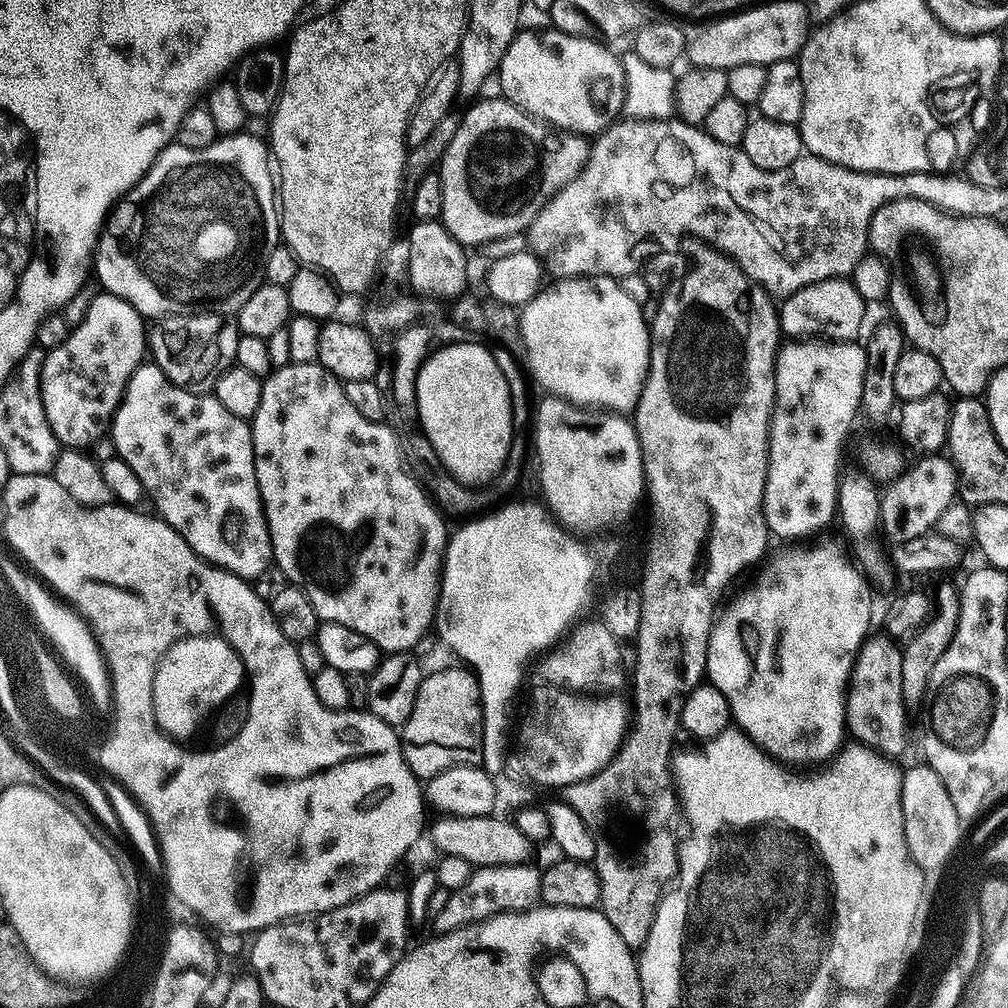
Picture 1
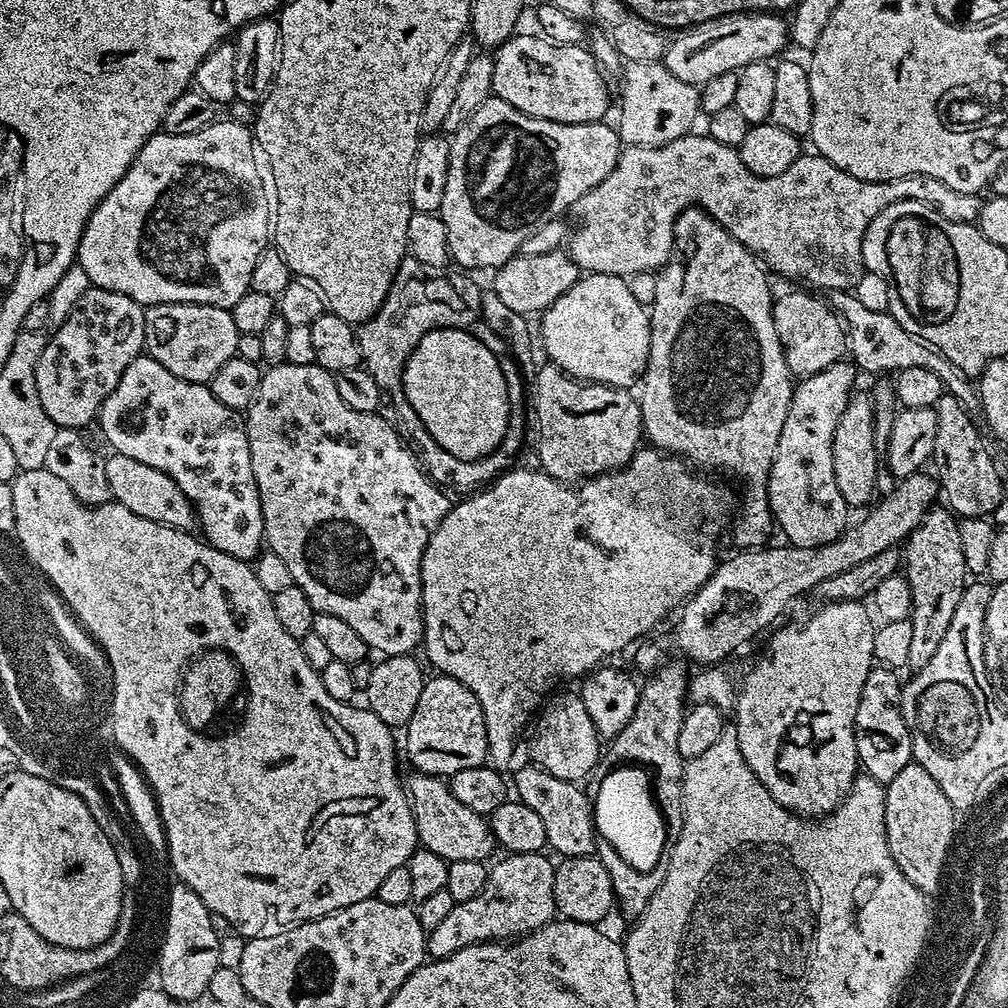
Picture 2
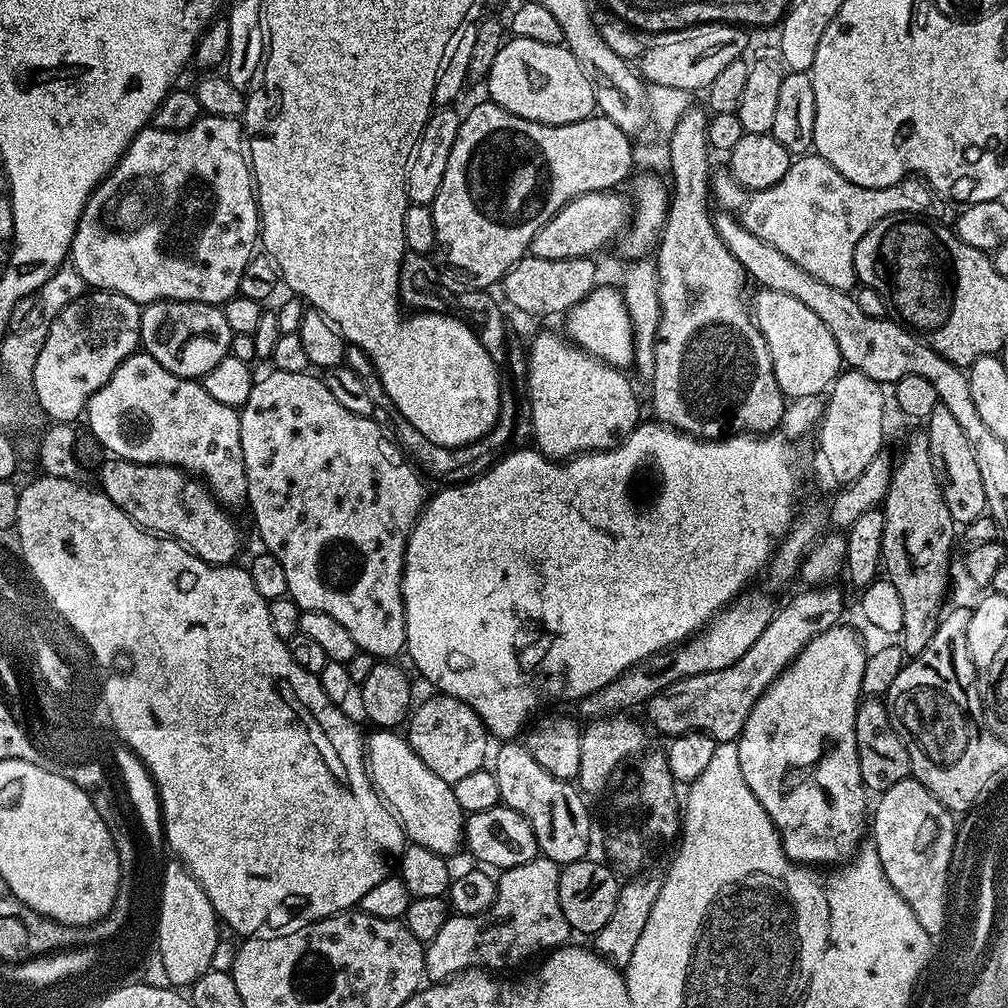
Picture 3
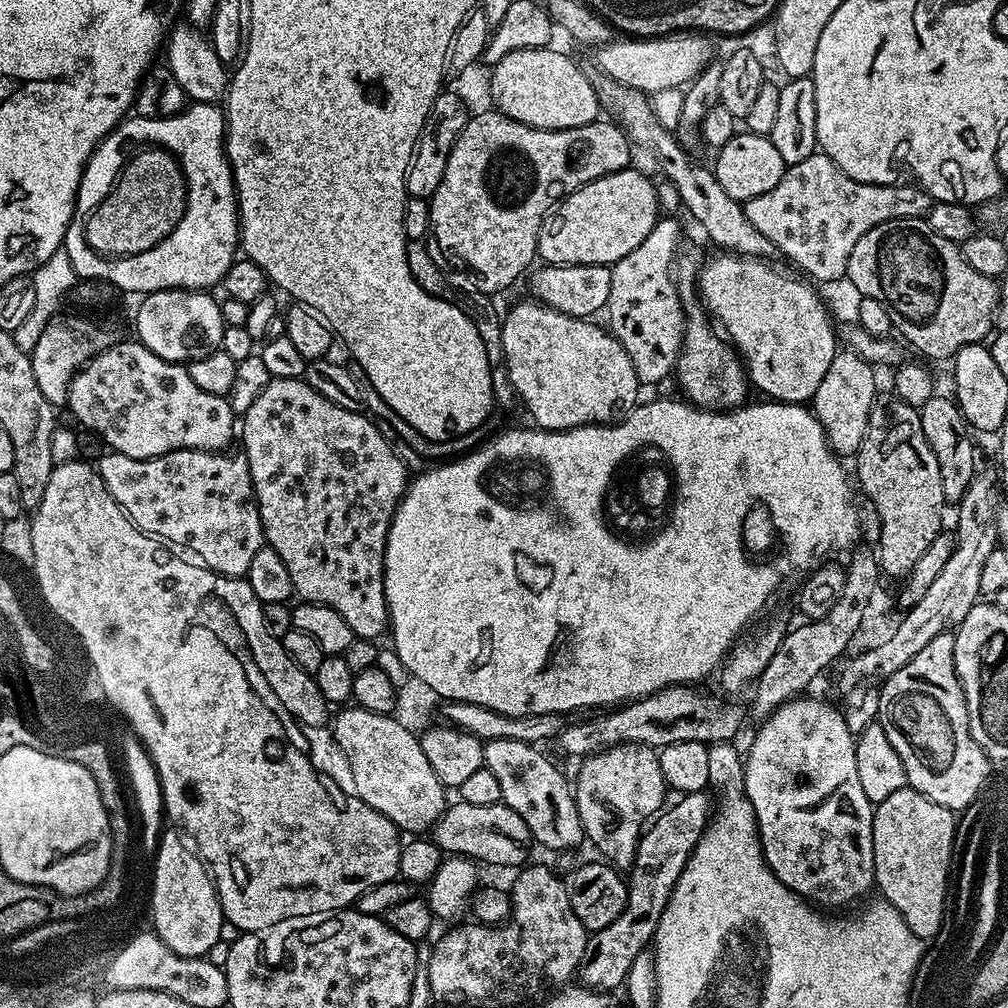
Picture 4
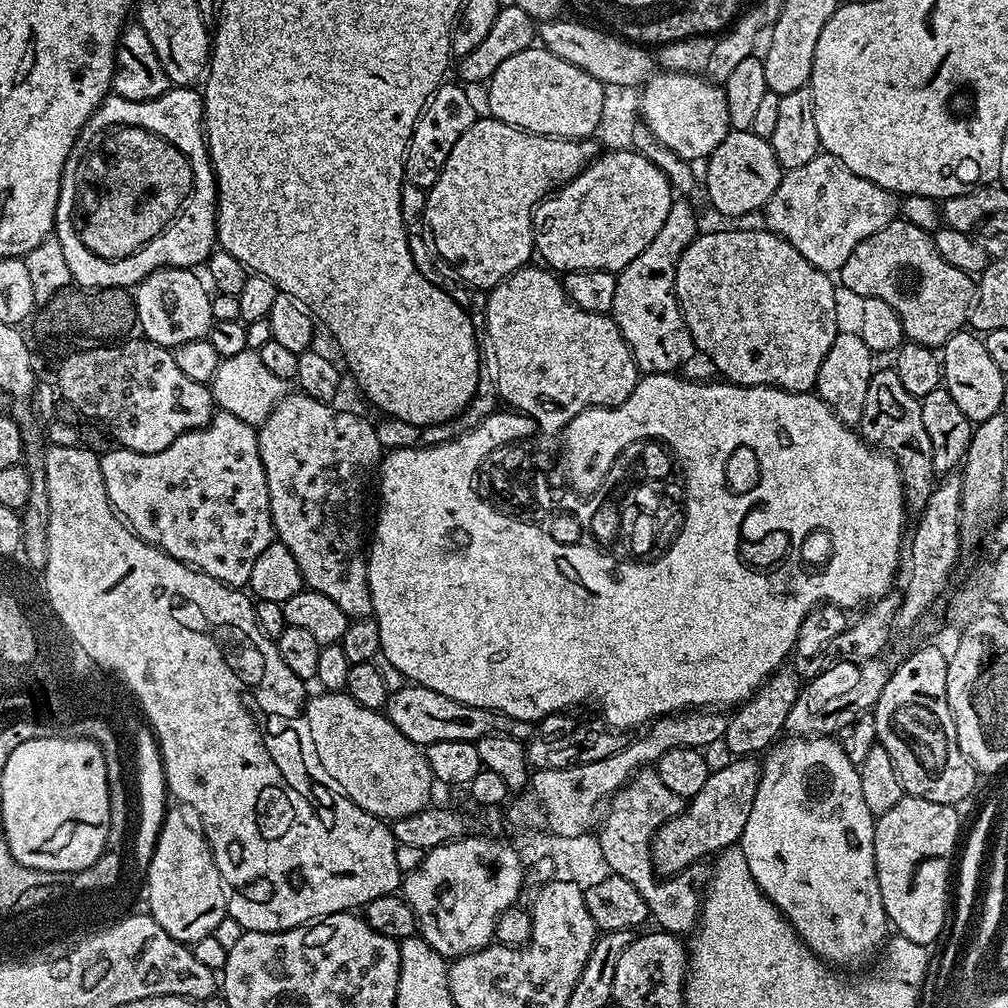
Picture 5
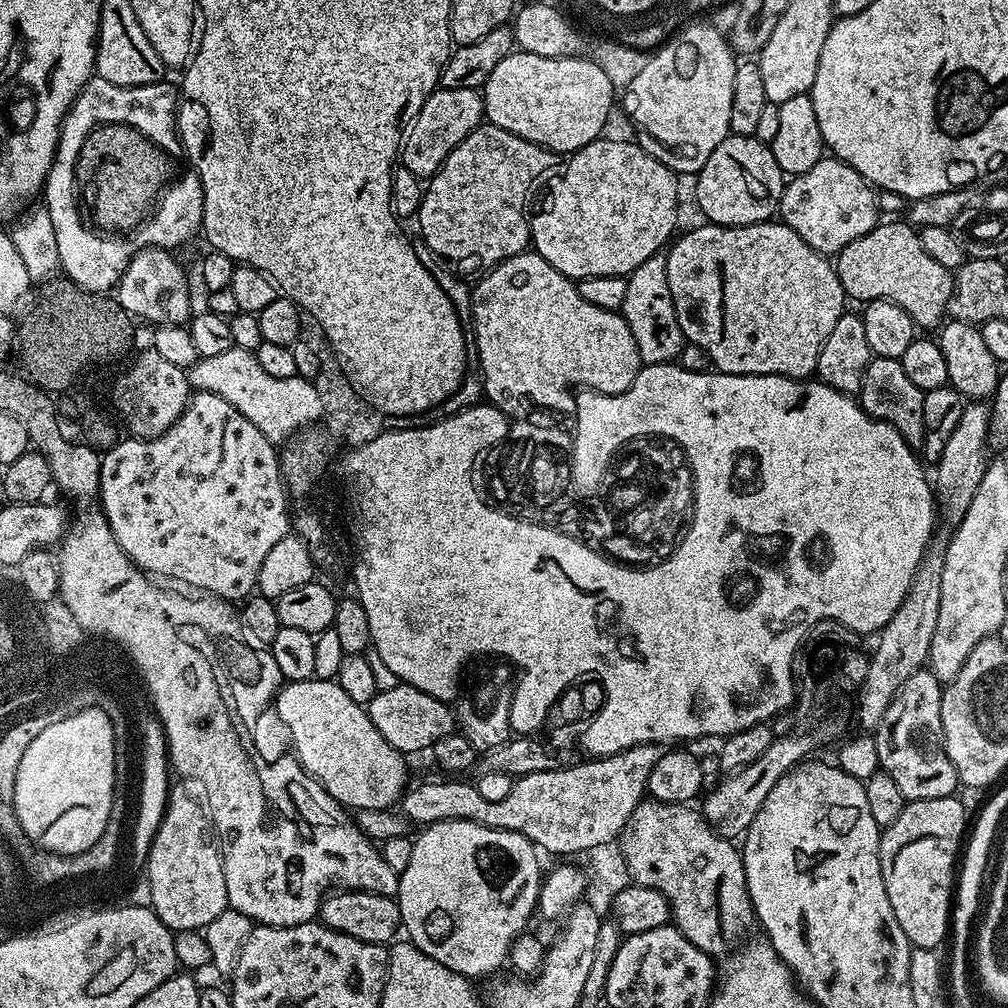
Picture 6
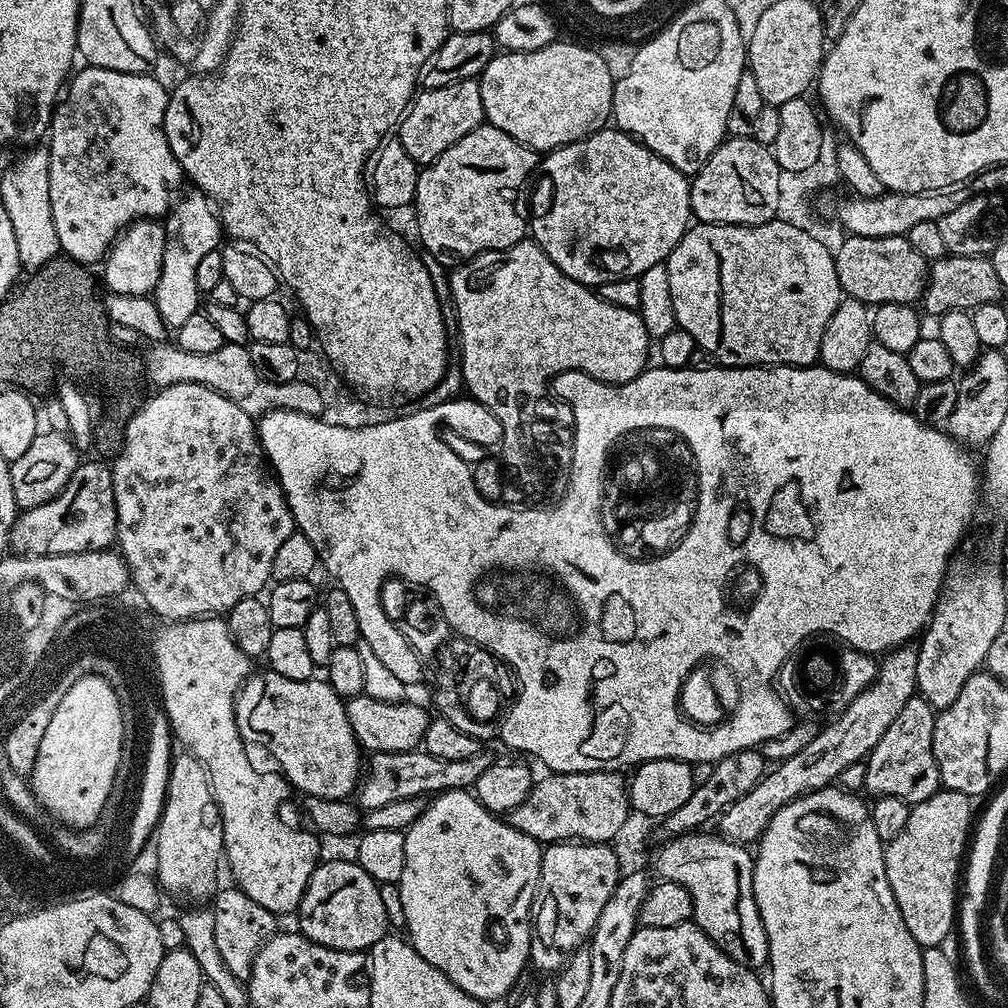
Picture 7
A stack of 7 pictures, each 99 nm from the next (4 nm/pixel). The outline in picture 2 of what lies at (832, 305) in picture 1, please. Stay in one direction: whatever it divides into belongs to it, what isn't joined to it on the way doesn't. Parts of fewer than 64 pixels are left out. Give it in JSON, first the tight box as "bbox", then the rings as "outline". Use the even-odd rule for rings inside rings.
{"bbox":[772,292,848,378],"outline":[[[808,292],[777,295],[772,306],[774,326],[784,348],[785,360],[796,378],[816,375],[831,364],[843,361],[848,347],[843,319],[825,301],[824,305],[818,297],[811,296],[816,294]]]}

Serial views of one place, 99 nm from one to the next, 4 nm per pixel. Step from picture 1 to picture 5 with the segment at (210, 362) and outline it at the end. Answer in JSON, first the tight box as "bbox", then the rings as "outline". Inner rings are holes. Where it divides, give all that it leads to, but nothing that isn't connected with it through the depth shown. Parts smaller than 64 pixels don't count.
{"bbox":[135,268,213,350],"outline":[[[160,268],[157,272],[151,272],[142,283],[135,285],[136,322],[139,331],[144,331],[141,332],[143,339],[175,350],[179,344],[207,337],[213,322],[212,296],[205,281],[200,281],[196,274],[190,268]]]}

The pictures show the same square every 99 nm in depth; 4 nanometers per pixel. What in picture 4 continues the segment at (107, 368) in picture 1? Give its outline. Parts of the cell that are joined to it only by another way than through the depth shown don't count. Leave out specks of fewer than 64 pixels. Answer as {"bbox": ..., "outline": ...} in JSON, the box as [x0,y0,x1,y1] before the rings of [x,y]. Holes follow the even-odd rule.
{"bbox":[32,314,118,406],"outline":[[[57,314],[45,330],[38,337],[38,342],[32,351],[32,369],[34,382],[42,394],[53,406],[64,406],[68,402],[68,391],[72,385],[72,378],[84,367],[88,361],[94,359],[100,352],[105,352],[110,346],[118,342],[118,335],[108,324],[99,324],[96,320],[87,320],[87,315],[64,316]]]}

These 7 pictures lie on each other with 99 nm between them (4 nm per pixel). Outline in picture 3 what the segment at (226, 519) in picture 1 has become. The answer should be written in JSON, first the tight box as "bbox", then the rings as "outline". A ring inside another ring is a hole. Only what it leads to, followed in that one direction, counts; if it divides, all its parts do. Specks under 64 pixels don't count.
{"bbox":[86,350,248,510],"outline":[[[137,350],[118,366],[118,370],[114,370],[114,374],[110,378],[110,382],[106,382],[106,386],[102,386],[102,390],[98,390],[88,399],[86,409],[86,428],[98,438],[104,447],[104,451],[113,457],[121,460],[129,460],[130,462],[138,462],[139,464],[169,464],[175,468],[180,468],[183,472],[187,472],[203,483],[207,484],[209,492],[220,501],[221,504],[229,509],[236,510],[236,507],[243,505],[248,498],[248,487],[246,486],[246,462],[242,458],[242,430],[240,429],[240,413],[230,406],[222,406],[222,402],[218,402],[211,394],[206,394],[203,383],[200,380],[187,380],[178,374],[170,374],[170,370],[166,370],[166,366],[162,366],[152,356],[143,350]]]}

